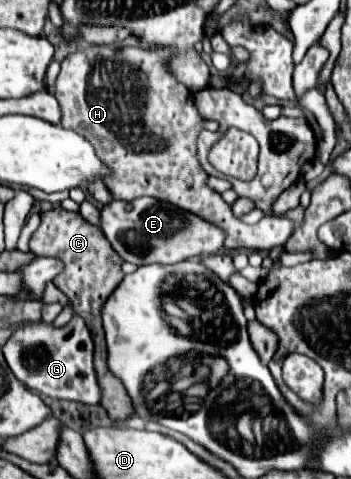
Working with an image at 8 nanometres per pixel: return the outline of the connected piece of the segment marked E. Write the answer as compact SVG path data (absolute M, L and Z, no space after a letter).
M154 197L128 201L110 201L100 209L100 229L114 251L128 263L178 263L190 257L208 257L222 249L224 233L204 219L180 211L178 207Z

